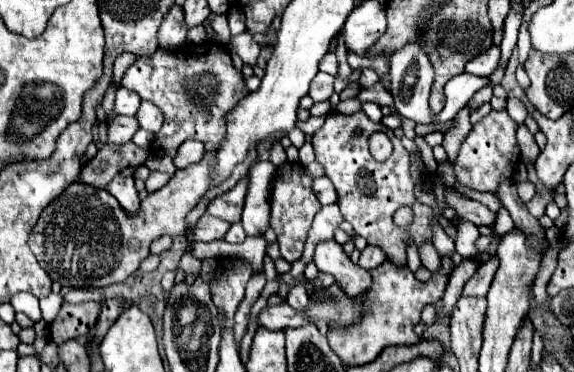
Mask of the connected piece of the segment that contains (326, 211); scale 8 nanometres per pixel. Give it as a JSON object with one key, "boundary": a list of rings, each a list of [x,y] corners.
{"boundary":[[[335,203],[321,207],[321,211],[315,215],[315,221],[313,221],[313,225],[311,225],[311,231],[309,231],[309,237],[307,237],[307,245],[305,245],[303,257],[291,265],[291,271],[287,271],[287,273],[281,277],[279,285],[283,285],[283,283],[287,283],[287,281],[291,281],[291,279],[295,279],[295,277],[299,277],[299,275],[303,275],[305,265],[313,259],[313,249],[315,249],[315,245],[317,245],[319,241],[331,239],[335,227],[339,227],[341,221],[343,221],[343,217],[341,217],[341,211],[339,211],[339,207],[337,207]]]}

